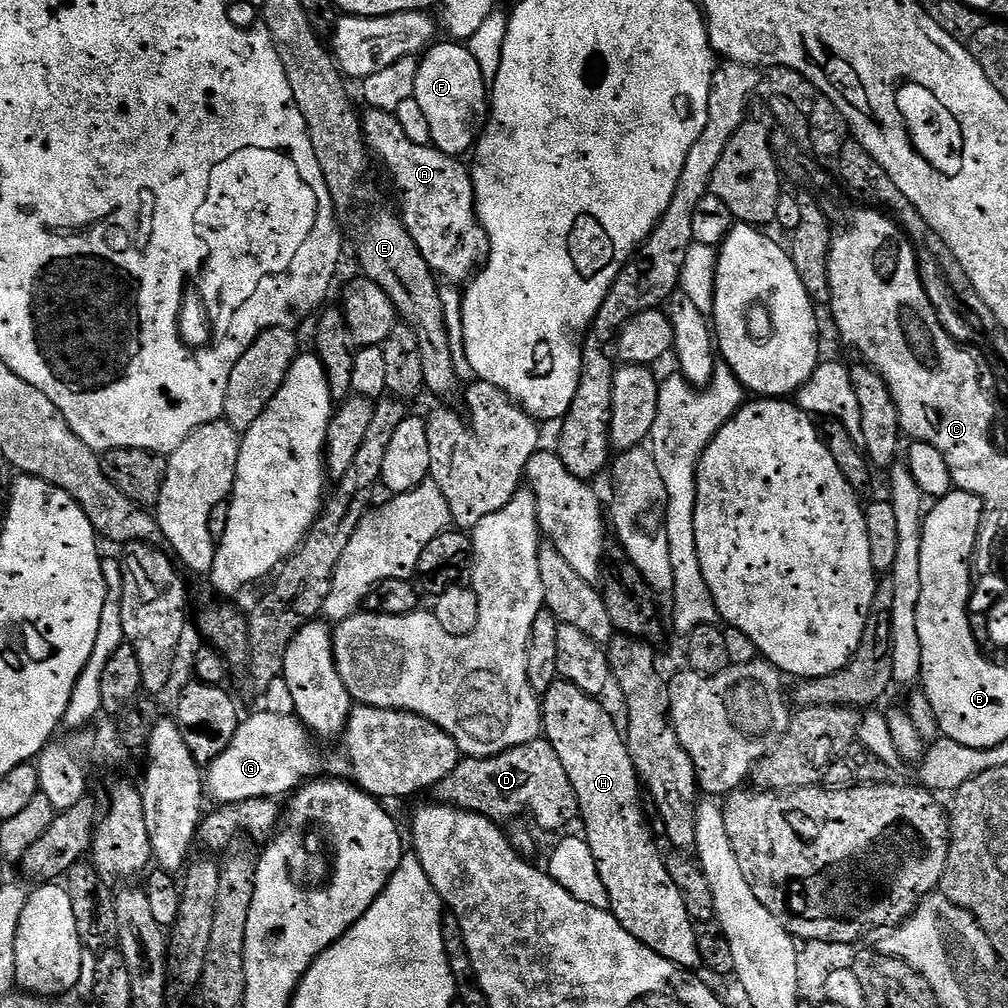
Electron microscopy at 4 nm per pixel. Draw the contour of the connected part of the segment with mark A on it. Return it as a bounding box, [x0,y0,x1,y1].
[362,108,490,286]

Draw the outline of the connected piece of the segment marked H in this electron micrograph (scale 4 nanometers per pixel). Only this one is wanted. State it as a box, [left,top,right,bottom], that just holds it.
[542,679,701,970]

